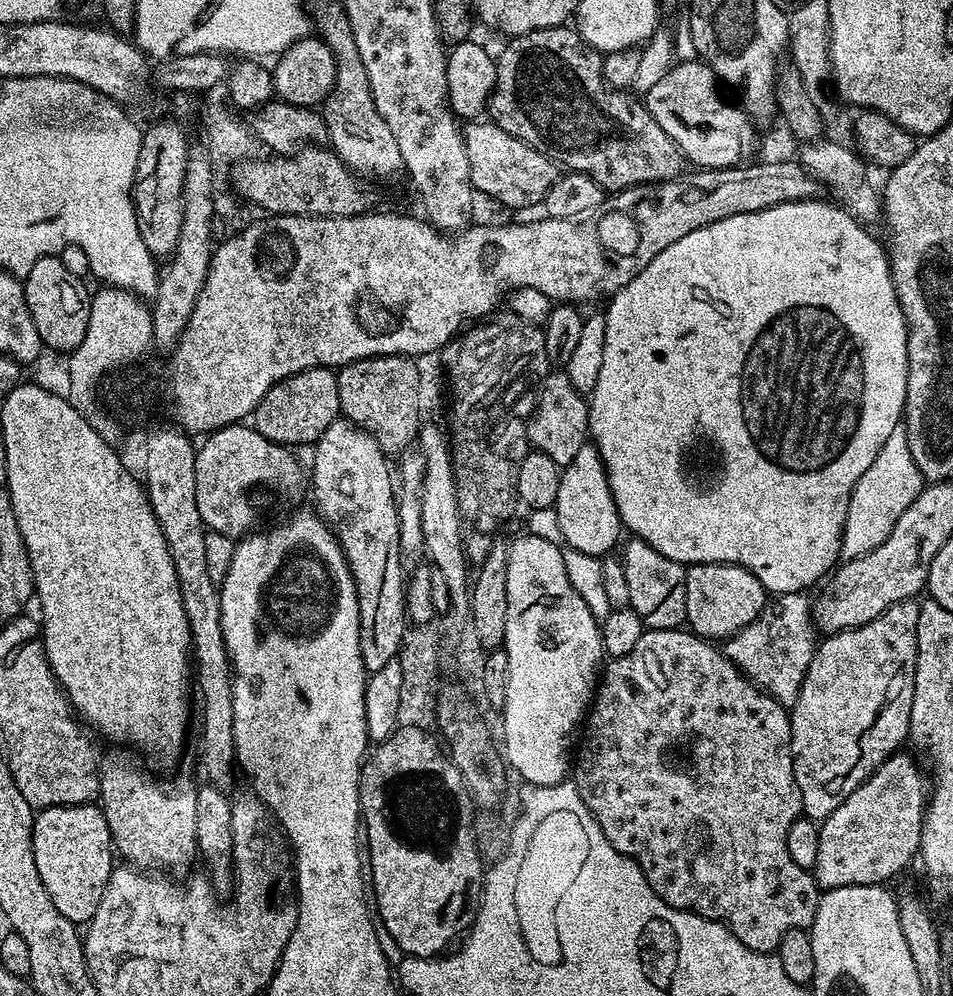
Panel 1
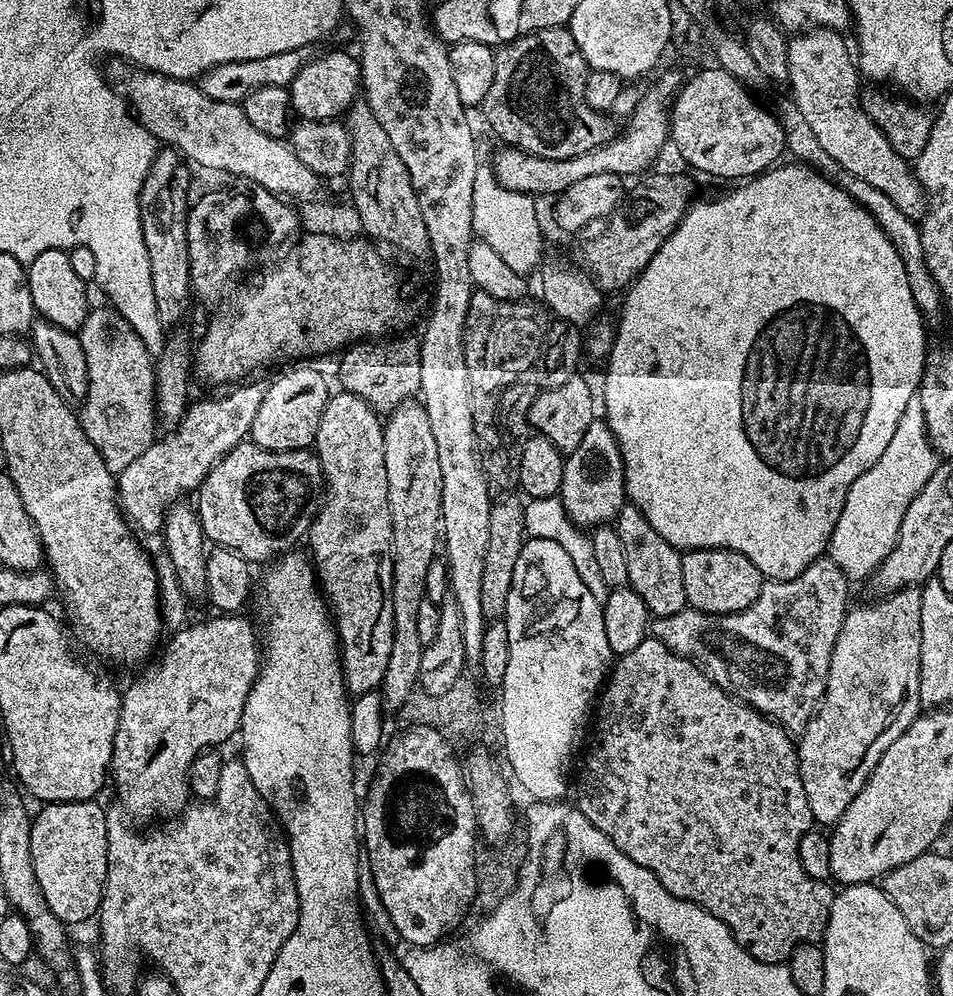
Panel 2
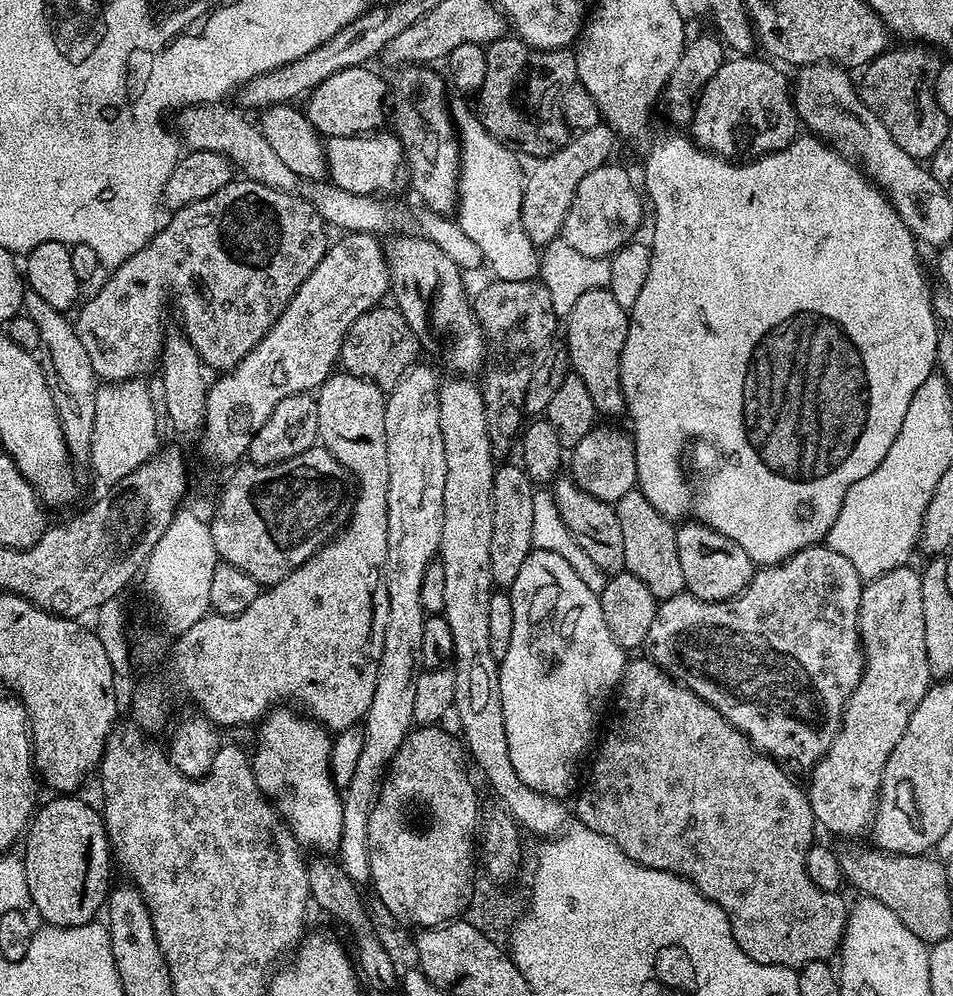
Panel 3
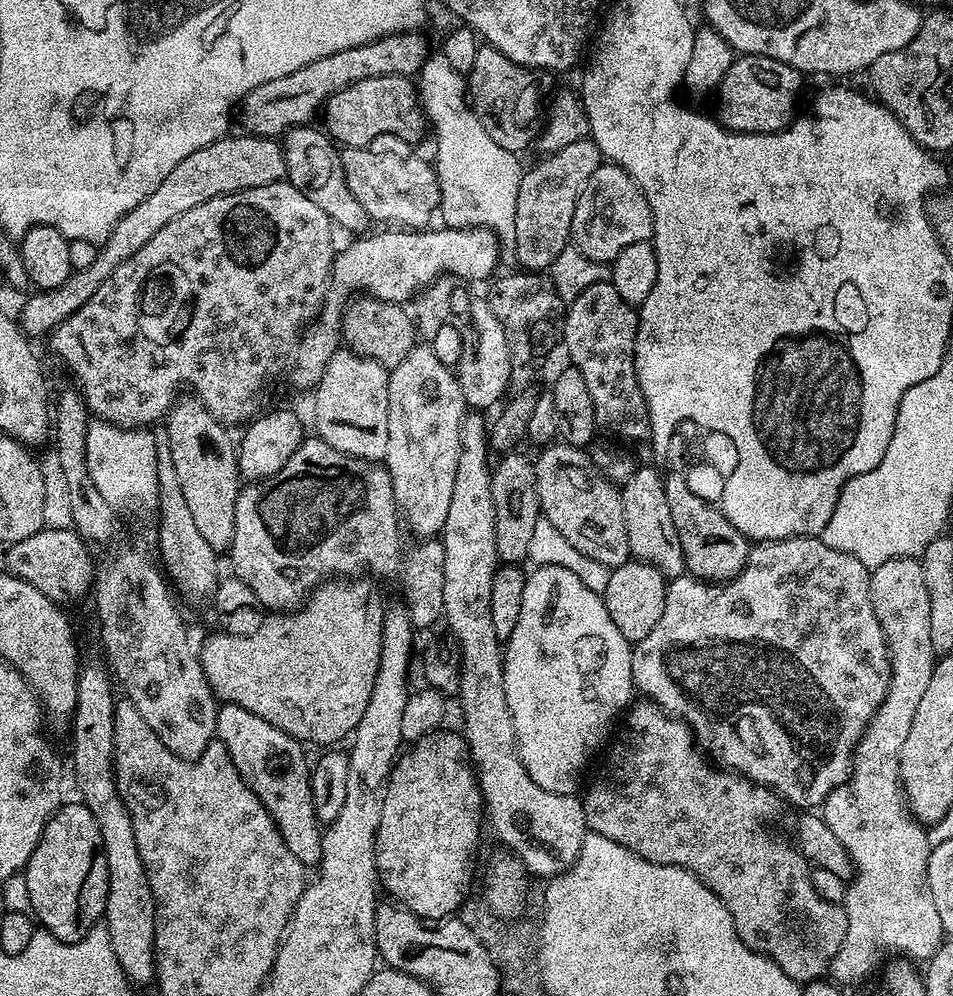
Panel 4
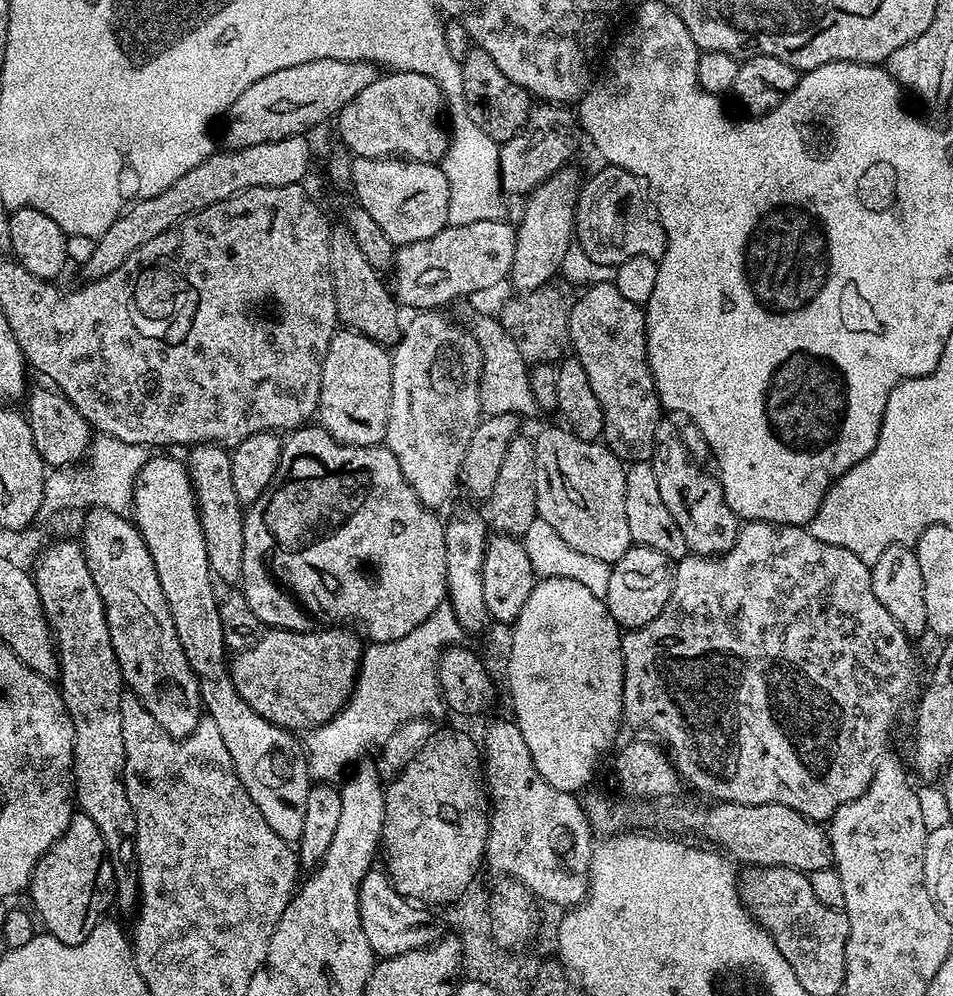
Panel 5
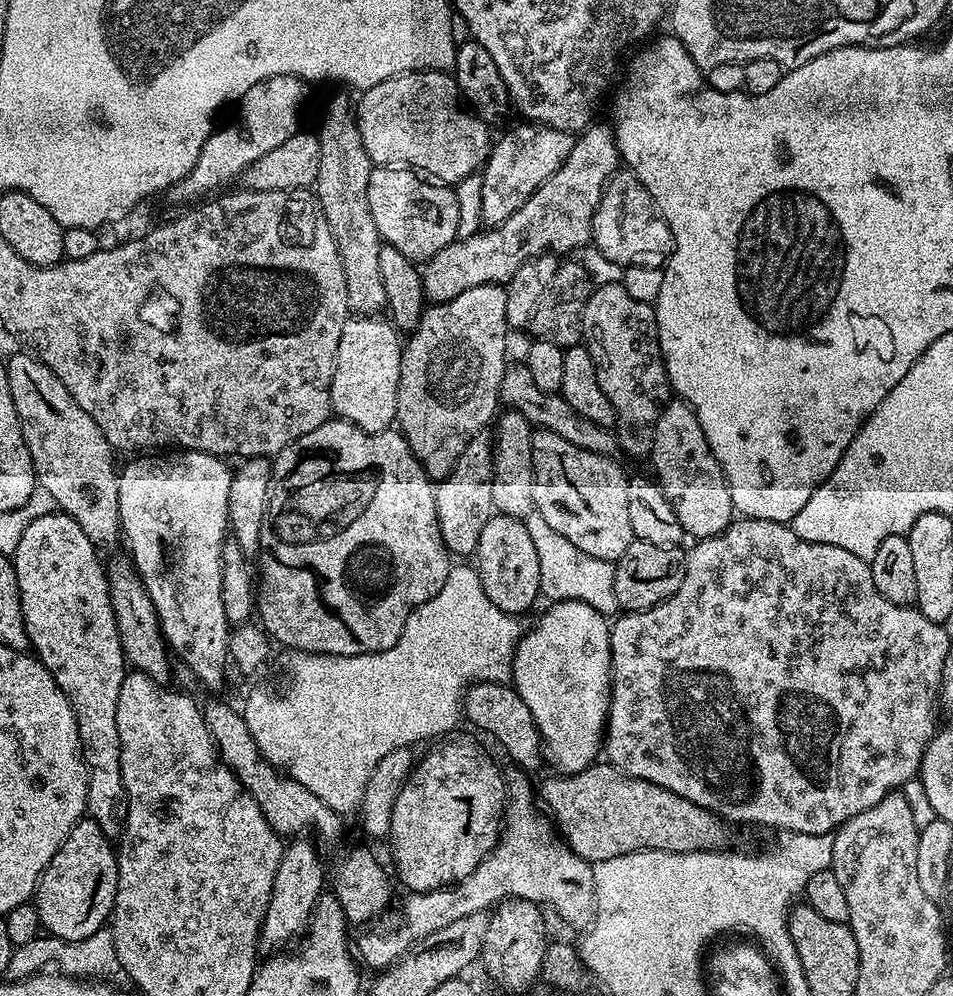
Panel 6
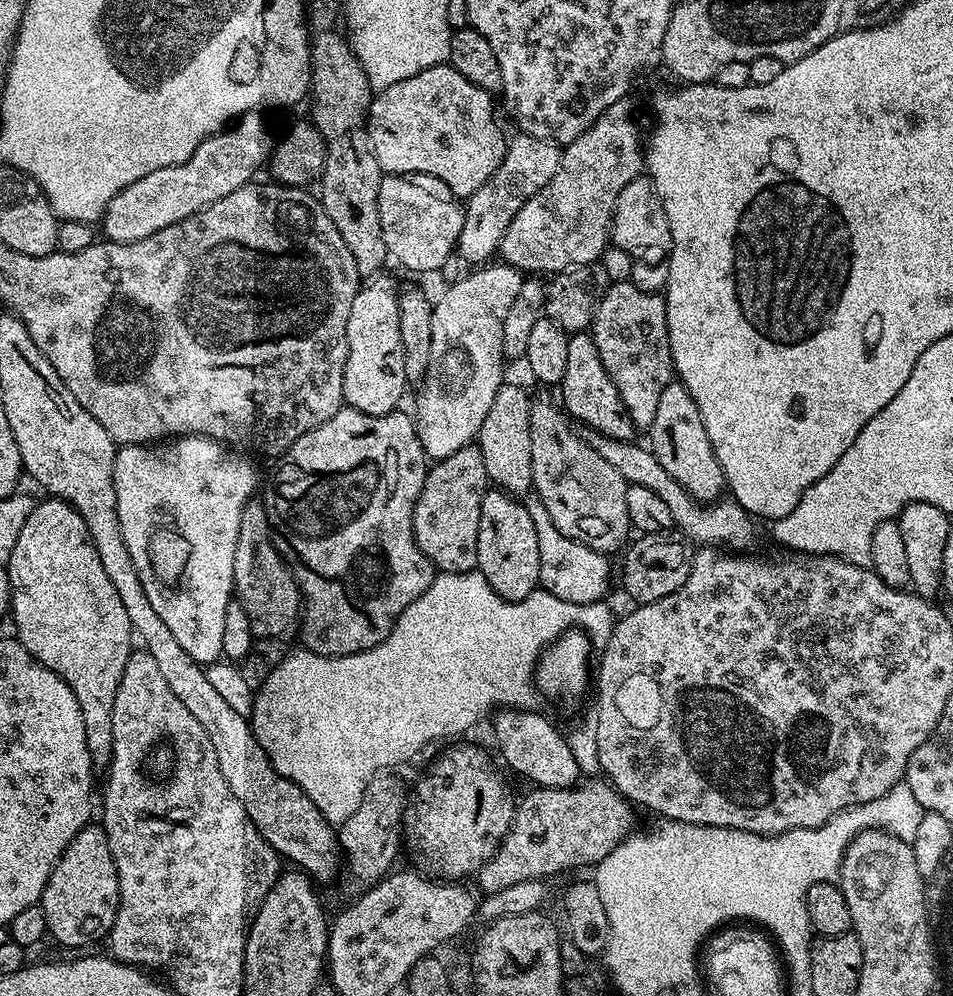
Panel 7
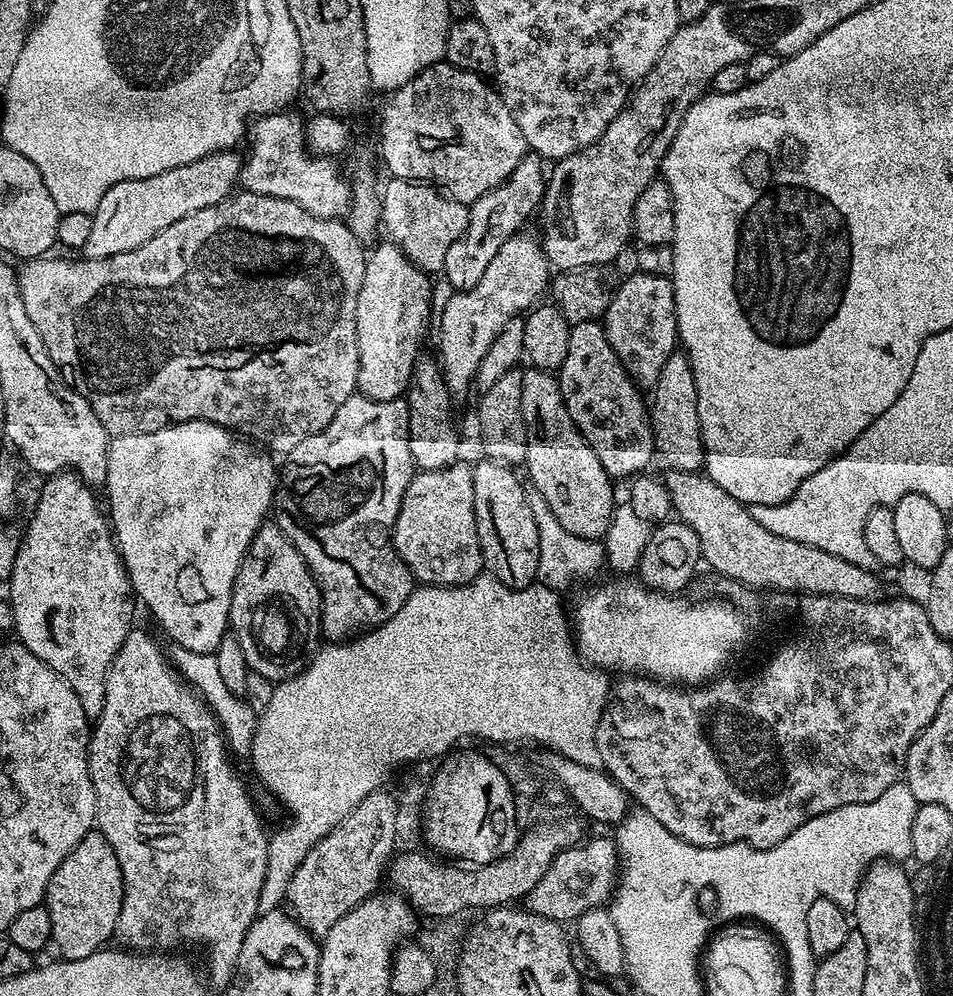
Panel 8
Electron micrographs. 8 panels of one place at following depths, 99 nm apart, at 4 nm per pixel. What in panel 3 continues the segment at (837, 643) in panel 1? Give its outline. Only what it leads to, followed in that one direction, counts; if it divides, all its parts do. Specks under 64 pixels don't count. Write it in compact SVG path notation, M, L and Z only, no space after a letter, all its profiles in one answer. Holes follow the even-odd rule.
M912 566L895 568L878 578L867 581L862 590L858 610L860 627L860 647L864 650L864 673L860 675L858 686L850 694L848 705L844 707L844 721L840 733L834 738L830 750L810 769L812 776L806 783L808 801L817 825L833 832L836 836L856 836L871 825L878 807L882 770L890 750L898 746L910 714L918 710L918 702L930 687L928 663L926 662L926 622L922 619L922 582L920 572Z

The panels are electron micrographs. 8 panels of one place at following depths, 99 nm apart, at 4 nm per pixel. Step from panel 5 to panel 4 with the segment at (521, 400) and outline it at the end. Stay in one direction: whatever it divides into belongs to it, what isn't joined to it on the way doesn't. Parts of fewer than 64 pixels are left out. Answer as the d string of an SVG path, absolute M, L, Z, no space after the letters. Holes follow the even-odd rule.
M439 276L415 297L414 323L421 337L436 336L444 327L456 331L460 339L460 357L454 363L454 371L465 405L472 410L495 409L512 384L513 358L504 325L490 310L487 299L480 297L479 300L468 288L471 287L457 276Z

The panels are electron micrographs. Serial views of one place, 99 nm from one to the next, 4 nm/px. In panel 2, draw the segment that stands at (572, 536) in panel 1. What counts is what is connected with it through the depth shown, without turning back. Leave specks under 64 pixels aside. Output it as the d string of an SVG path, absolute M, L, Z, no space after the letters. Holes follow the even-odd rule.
M594 418L582 442L578 442L578 450L567 453L559 497L564 503L566 514L583 530L611 525L623 510L626 503L624 463L618 442L603 419Z

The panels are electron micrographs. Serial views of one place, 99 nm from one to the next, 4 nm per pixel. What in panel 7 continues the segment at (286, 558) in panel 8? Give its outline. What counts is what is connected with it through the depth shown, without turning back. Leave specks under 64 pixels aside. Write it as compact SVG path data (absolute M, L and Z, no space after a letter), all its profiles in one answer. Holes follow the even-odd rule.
M260 498L249 500L242 510L242 523L238 526L238 546L234 546L235 599L239 600L246 618L250 618L253 637L269 636L276 640L287 632L295 633L302 616L300 585L292 576L287 560L272 542L272 523Z

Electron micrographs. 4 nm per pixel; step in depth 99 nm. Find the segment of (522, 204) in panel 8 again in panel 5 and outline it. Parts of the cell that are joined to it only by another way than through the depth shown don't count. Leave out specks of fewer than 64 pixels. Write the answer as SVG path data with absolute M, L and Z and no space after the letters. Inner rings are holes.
M547 102L533 107L532 115L524 123L522 131L500 144L501 189L509 197L527 197L546 178L571 161L568 159L580 148L580 136L582 140L580 118L571 107Z

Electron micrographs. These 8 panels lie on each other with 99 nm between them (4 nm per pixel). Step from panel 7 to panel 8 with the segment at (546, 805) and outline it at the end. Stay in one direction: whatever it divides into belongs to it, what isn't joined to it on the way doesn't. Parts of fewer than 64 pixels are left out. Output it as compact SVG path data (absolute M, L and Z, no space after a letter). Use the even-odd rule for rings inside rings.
M560 820L557 824L544 824L541 828L538 827L525 831L517 839L514 850L510 850L502 858L469 868L456 862L445 862L427 851L401 851L387 869L387 883L392 883L393 885L389 885L403 896L417 913L426 912L430 918L452 916L470 906L491 910L515 905L523 901L524 897L530 894L530 890L534 890L538 878L546 874L550 862L554 862L557 854L581 843L585 835L583 826L576 820Z

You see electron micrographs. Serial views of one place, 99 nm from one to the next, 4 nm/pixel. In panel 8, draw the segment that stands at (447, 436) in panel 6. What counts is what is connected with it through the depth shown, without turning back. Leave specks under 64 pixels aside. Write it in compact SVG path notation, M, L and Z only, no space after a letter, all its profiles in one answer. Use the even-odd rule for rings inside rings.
M517 234L502 242L498 254L490 258L490 266L486 266L486 274L482 274L478 286L452 294L440 312L438 363L453 397L459 398L468 387L473 387L476 371L482 358L486 358L486 350L490 350L490 342L498 338L506 322L527 313L549 287L550 265L544 257L541 241L524 235Z

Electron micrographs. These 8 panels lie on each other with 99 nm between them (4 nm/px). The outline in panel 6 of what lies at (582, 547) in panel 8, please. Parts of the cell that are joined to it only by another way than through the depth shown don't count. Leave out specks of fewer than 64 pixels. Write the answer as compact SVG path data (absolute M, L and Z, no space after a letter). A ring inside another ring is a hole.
M533 514L526 521L530 530L530 538L534 541L534 551L538 554L538 578L540 579L540 596L548 602L573 600L586 602L586 606L594 606L598 614L606 618L617 615L620 604L614 592L616 565L611 560L594 558L594 554L586 554L586 550L578 550L574 542L562 538L558 530L546 523L546 518Z

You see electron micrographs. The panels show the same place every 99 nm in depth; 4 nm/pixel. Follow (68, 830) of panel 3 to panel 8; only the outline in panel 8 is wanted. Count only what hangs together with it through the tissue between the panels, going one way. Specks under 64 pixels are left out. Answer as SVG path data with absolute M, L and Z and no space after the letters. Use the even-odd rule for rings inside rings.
M99 830L86 833L58 870L54 870L48 883L46 907L50 914L52 944L60 951L59 955L65 960L81 960L101 951L107 945L104 943L113 939L123 897L122 866L118 866L114 846L106 842Z

